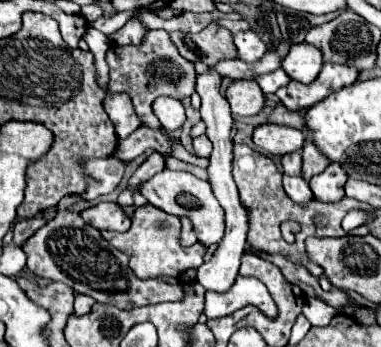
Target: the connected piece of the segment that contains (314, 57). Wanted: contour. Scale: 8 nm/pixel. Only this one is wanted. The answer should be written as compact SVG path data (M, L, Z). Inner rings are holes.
M305 42L291 46L289 54L281 62L281 68L289 74L289 78L303 82L303 84L313 82L321 70L321 66L323 66L323 62L321 62L319 50L315 50L315 46L305 44Z

